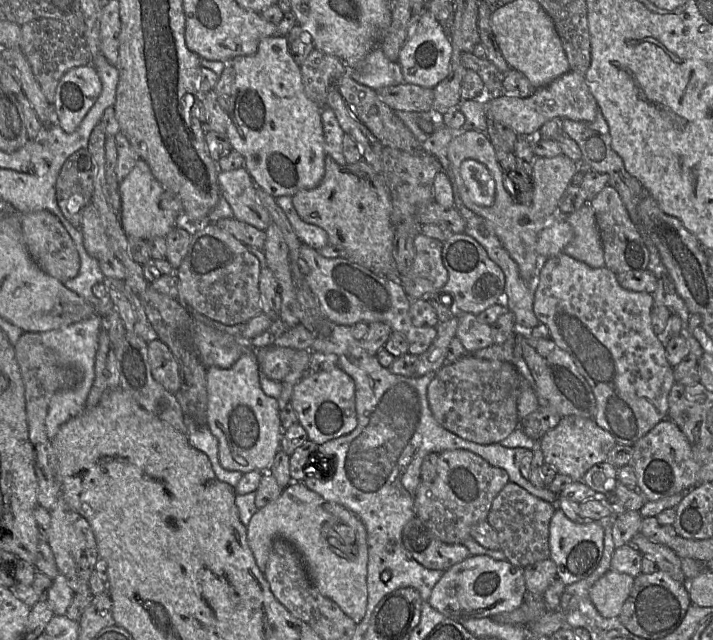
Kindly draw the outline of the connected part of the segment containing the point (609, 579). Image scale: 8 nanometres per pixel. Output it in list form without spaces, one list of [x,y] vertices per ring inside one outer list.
[[[609,570],[591,587],[590,600],[603,617],[618,618],[633,588],[634,578]]]

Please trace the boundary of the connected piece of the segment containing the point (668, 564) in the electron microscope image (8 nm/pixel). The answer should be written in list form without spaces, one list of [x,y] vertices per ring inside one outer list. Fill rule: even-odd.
[[[642,533],[637,534],[630,542],[643,555],[650,557],[659,570],[666,572],[674,580],[688,584],[688,580],[682,570],[681,558],[666,545],[649,541]]]

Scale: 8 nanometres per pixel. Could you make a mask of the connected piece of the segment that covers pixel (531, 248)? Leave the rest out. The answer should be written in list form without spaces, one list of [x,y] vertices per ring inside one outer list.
[[[465,131],[449,143],[447,158],[451,165],[462,205],[487,220],[505,250],[517,263],[520,275],[533,295],[546,258],[536,251],[540,232],[558,216],[558,203],[579,170],[579,163],[561,154],[553,158],[536,157],[531,166],[533,197],[529,205],[516,201],[503,185],[503,171],[486,133]]]

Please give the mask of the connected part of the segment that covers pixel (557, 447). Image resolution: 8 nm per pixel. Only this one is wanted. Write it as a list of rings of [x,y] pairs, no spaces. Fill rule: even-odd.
[[[579,416],[562,417],[558,425],[537,442],[545,463],[553,466],[559,474],[570,476],[575,482],[582,481],[594,465],[607,461],[609,452],[616,444],[614,437],[599,427],[592,418]]]

